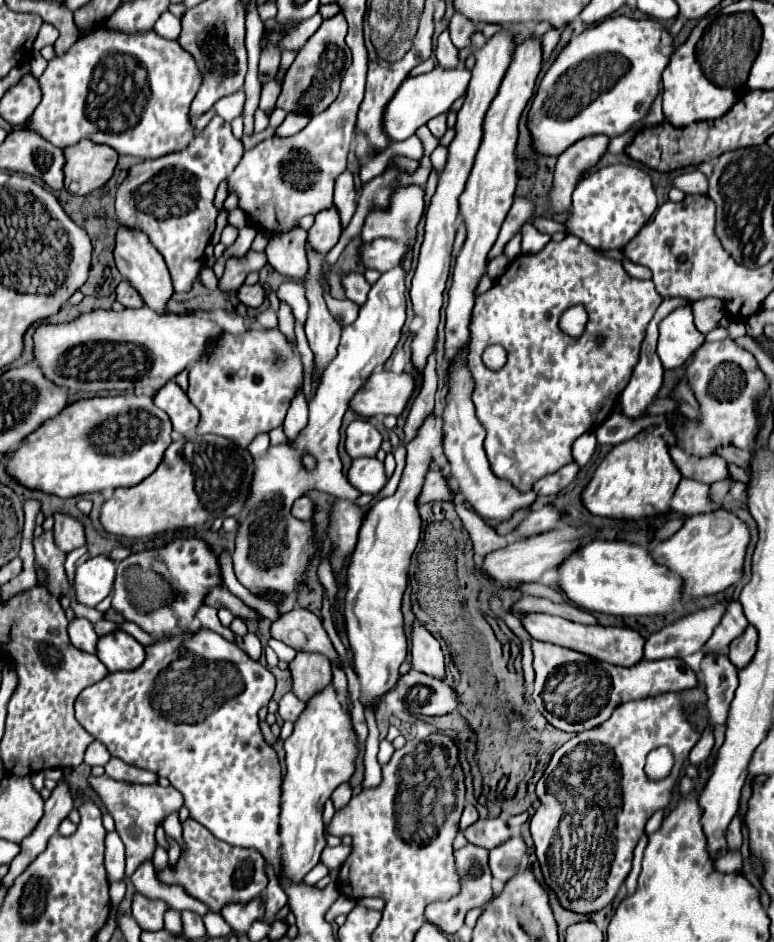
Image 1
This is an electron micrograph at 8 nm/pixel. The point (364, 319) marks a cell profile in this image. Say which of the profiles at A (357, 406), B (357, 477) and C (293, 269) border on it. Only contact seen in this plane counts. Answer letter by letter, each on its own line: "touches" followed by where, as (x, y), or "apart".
A: touches (360, 387)
B: touches (352, 485)
C: apart

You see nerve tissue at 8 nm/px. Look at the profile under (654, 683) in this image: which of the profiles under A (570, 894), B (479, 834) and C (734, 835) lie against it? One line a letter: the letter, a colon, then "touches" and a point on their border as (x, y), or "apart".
A: touches (624, 703)
B: apart
C: apart

